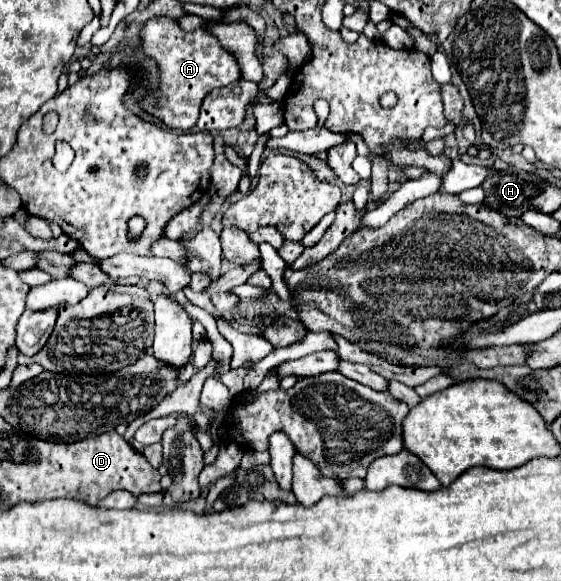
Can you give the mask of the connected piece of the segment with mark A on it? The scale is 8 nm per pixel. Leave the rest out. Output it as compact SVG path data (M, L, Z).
M164 16L150 18L140 30L140 48L144 54L156 60L160 70L160 84L154 94L144 92L138 96L138 104L150 116L156 116L166 126L176 130L190 130L196 124L202 100L214 88L230 86L240 74L240 66L232 52L228 52L220 40L206 28L184 32L176 20Z

